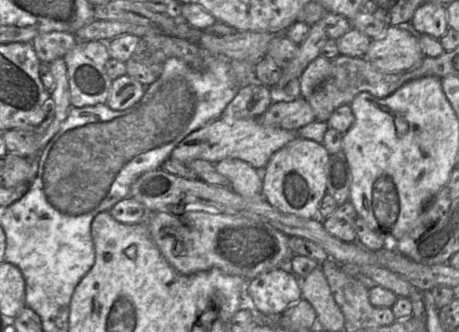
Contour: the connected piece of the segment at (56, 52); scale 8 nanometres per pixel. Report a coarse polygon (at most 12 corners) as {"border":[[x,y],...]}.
{"border":[[52,31],[31,43],[39,60],[63,58],[78,40]]}

